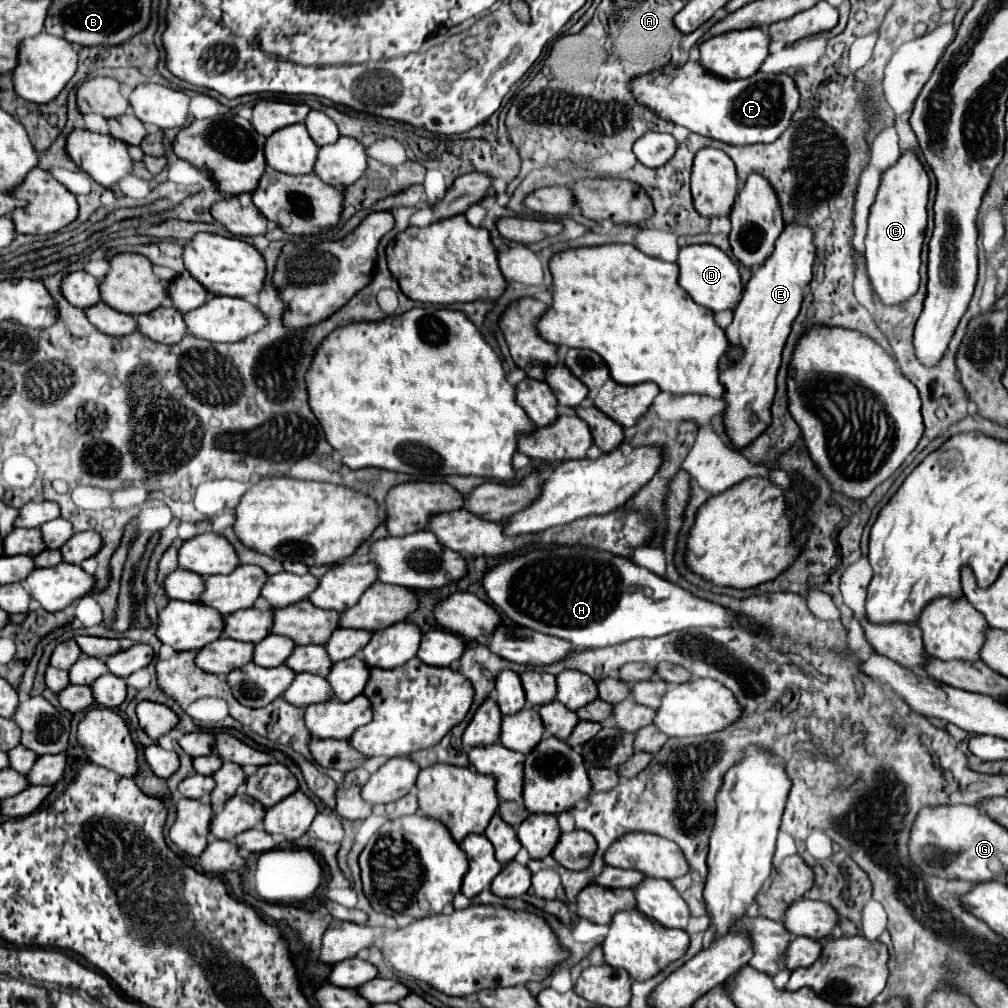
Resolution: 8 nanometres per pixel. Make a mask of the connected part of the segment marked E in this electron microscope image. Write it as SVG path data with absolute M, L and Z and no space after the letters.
M789 221L785 231L775 241L773 253L753 269L743 297L735 309L731 325L725 329L733 345L743 347L741 359L721 369L721 383L725 387L725 429L735 447L749 445L769 427L769 407L775 395L775 377L781 365L781 351L791 333L791 323L799 315L803 291L811 281L815 261L813 231L807 225Z

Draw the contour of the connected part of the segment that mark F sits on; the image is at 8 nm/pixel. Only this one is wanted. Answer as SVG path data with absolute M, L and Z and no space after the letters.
M691 59L683 67L667 65L633 81L633 93L641 105L647 105L663 119L687 127L697 135L705 135L729 145L773 143L789 127L799 107L799 91L795 81L785 73L763 73L747 79L727 81L717 77Z

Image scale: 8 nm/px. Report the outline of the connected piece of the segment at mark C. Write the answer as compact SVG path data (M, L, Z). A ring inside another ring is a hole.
M911 151L901 155L901 159L881 175L881 185L869 213L865 259L873 291L879 297L879 301L887 307L905 303L919 289L919 255L927 227L927 193L929 177L923 171L921 161Z

